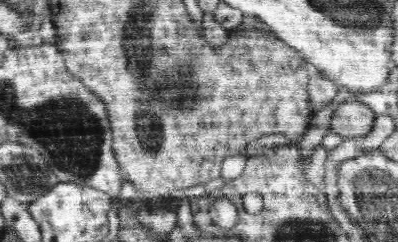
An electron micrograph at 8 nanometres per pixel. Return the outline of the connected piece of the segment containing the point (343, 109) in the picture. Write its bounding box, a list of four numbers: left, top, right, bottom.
[329,99,377,139]

